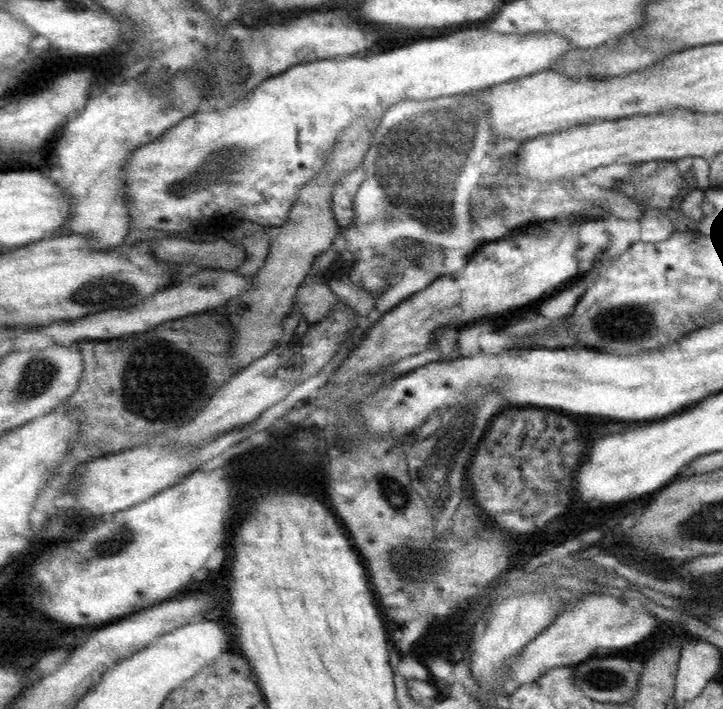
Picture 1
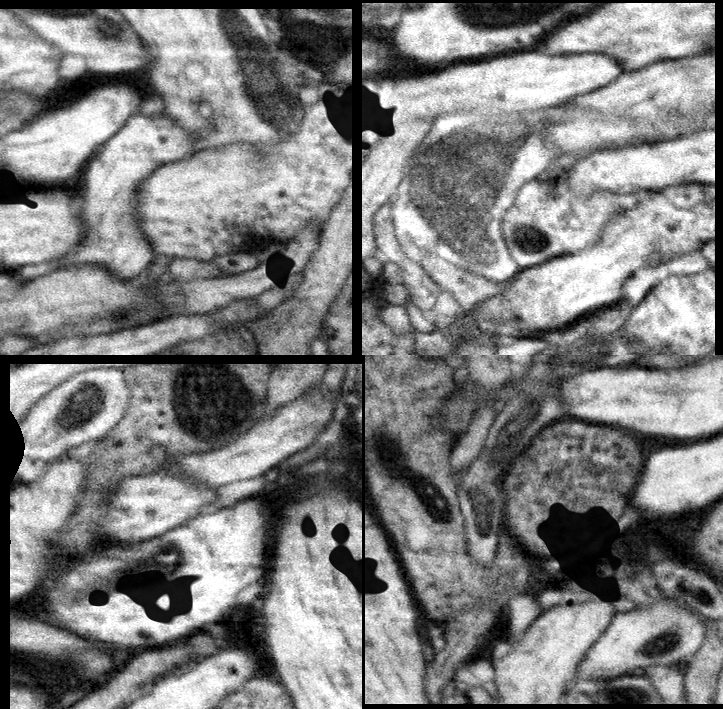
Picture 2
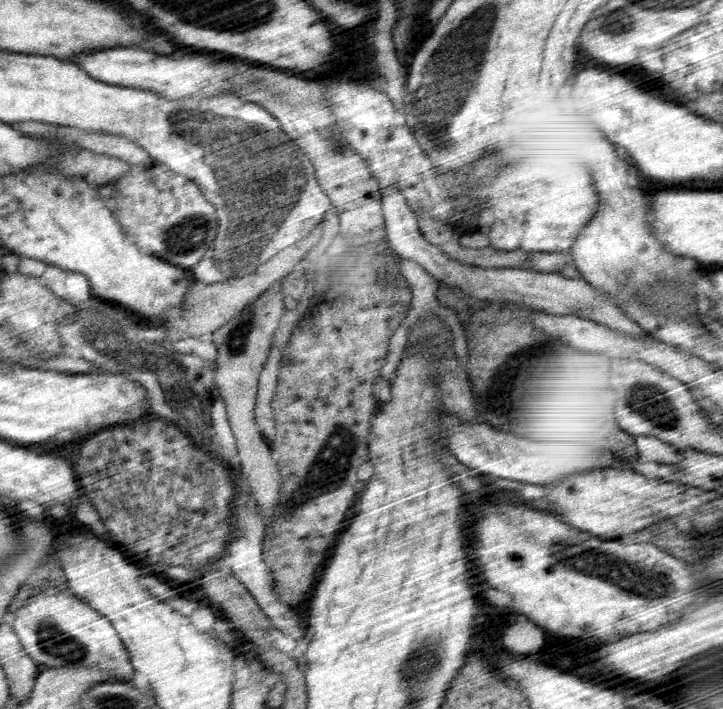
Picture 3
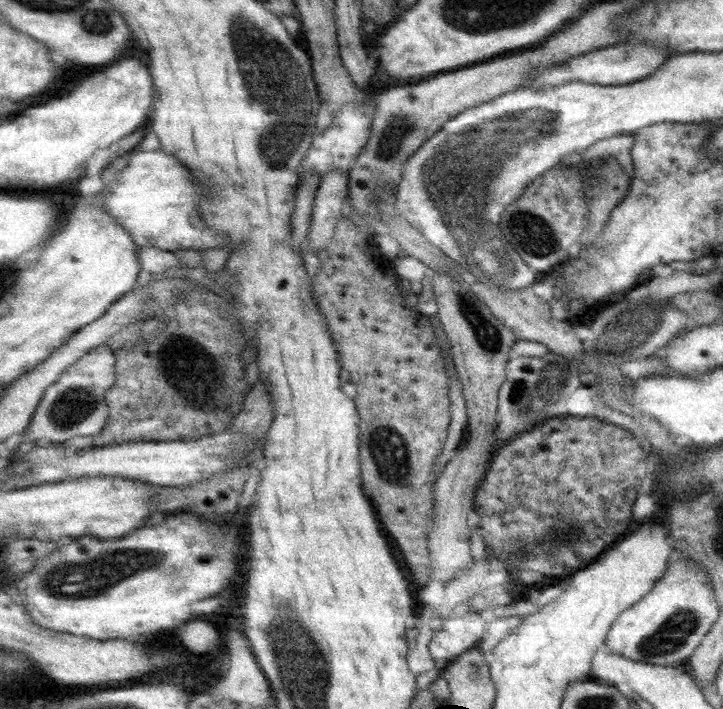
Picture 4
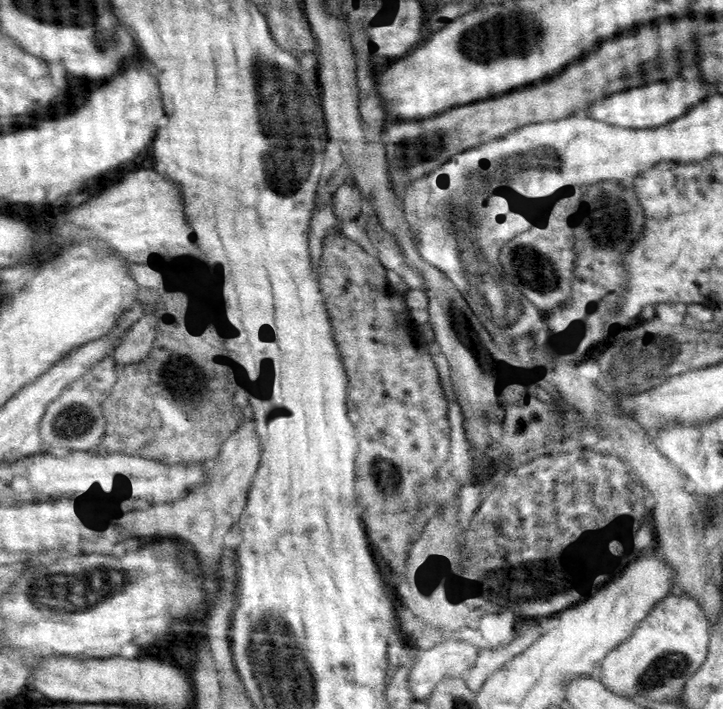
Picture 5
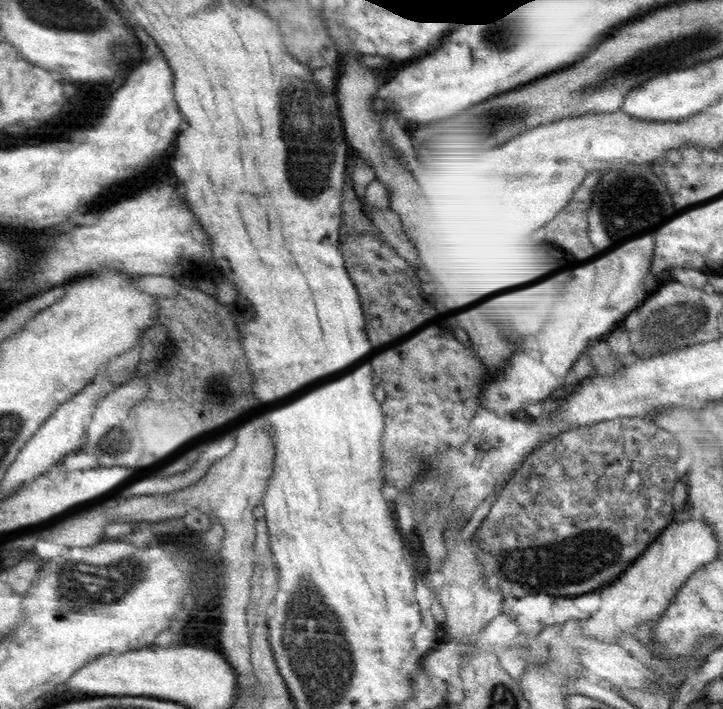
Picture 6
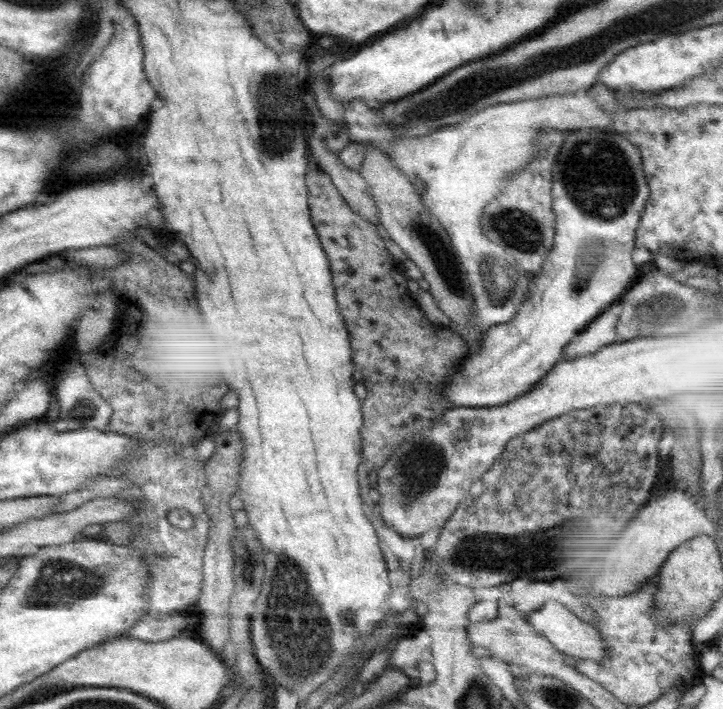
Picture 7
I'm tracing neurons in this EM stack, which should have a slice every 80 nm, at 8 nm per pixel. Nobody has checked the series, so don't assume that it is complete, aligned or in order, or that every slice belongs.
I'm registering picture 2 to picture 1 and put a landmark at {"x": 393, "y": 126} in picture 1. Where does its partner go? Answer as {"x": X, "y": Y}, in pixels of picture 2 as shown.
{"x": 431, "y": 147}

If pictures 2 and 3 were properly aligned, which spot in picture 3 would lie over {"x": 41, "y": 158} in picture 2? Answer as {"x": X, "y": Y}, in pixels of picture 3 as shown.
{"x": 671, "y": 150}

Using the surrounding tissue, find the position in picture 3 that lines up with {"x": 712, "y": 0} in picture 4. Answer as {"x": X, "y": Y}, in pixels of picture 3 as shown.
{"x": 10, "y": 0}

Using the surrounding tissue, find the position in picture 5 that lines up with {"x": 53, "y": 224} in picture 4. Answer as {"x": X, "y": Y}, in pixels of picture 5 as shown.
{"x": 58, "y": 238}

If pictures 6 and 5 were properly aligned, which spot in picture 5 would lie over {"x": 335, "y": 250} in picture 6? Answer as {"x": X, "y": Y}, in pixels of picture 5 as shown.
{"x": 307, "y": 243}

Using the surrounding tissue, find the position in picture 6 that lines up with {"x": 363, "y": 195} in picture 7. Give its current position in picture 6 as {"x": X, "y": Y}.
{"x": 395, "y": 225}

